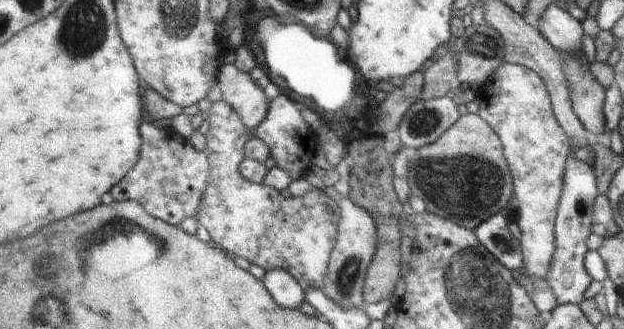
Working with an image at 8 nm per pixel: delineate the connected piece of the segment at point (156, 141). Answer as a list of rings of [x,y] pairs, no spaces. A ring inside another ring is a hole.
[[[147,118],[143,123],[142,159],[131,173],[113,189],[119,201],[135,200],[144,205],[156,218],[179,226],[192,217],[198,217],[202,199],[210,182],[210,156],[197,151],[190,140],[172,127],[157,127]]]

